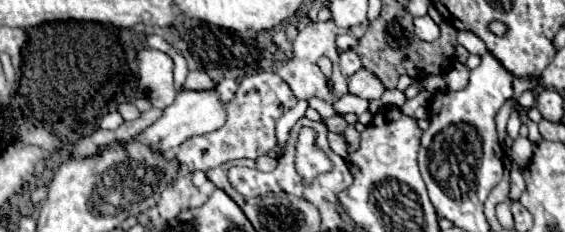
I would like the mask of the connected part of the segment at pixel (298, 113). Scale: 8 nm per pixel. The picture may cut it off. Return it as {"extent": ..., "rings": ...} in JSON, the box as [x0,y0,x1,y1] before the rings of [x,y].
{"extent":[277,100,307,144],"rings":[[[299,100],[295,108],[291,108],[283,114],[283,118],[277,122],[277,140],[279,140],[279,144],[285,144],[285,140],[289,136],[289,130],[295,126],[295,122],[299,118],[305,116],[305,110],[307,110],[307,100]]]}

